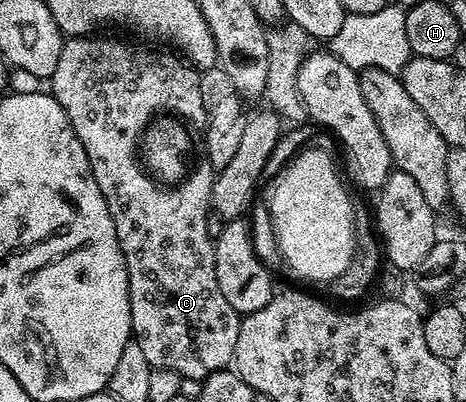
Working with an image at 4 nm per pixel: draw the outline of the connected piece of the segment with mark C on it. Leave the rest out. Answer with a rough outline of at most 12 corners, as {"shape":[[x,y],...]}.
{"shape":[[100,34],[50,94],[106,198],[132,340],[203,382],[233,363],[214,171],[140,163],[153,118],[206,120],[201,73]]}

